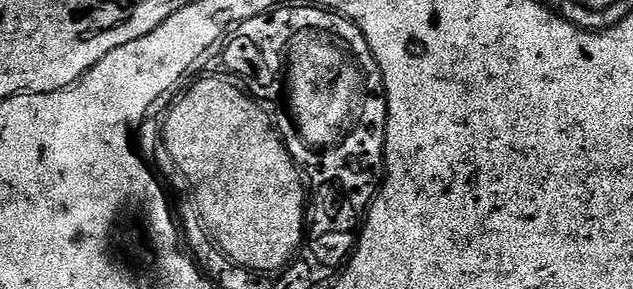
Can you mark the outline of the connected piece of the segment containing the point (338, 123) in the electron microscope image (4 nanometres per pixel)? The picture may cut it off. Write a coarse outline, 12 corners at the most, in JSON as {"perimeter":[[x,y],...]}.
{"perimeter":[[315,32],[291,43],[285,90],[311,146],[342,143],[359,74]]}

